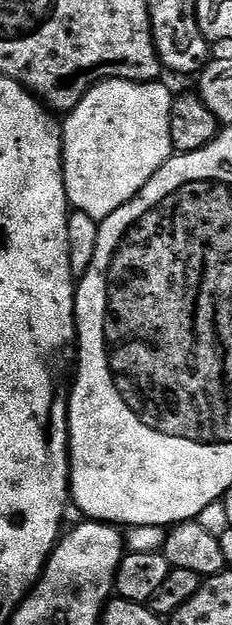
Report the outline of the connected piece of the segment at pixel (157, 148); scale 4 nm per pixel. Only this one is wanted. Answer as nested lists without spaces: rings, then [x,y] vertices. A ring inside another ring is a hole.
[[[107,78],[103,82],[90,86],[83,96],[83,100],[79,100],[77,107],[64,115],[61,128],[61,163],[63,164],[63,180],[65,181],[67,200],[73,210],[87,212],[87,216],[98,220],[111,216],[111,212],[115,212],[120,206],[127,204],[135,197],[149,183],[151,176],[155,176],[155,172],[161,165],[169,161],[174,153],[173,145],[171,144],[171,104],[175,94],[174,91],[169,91],[163,83],[164,81],[161,80],[155,82],[128,82],[122,78]]]

